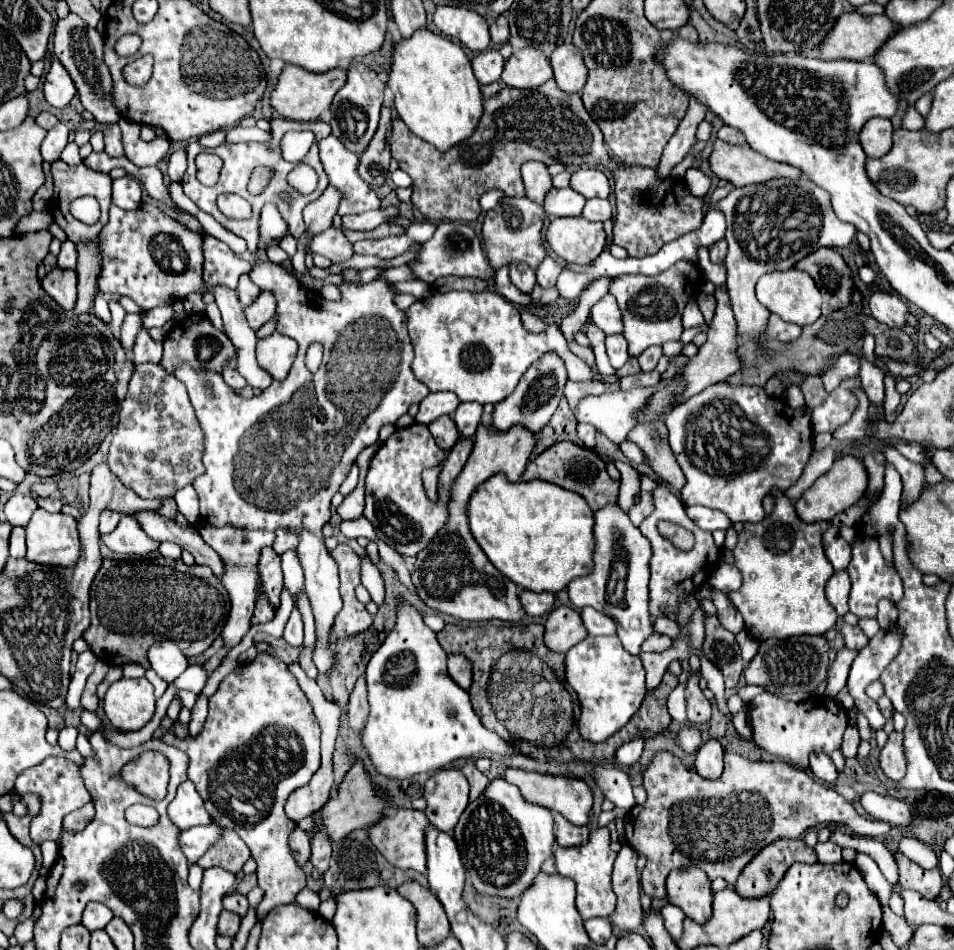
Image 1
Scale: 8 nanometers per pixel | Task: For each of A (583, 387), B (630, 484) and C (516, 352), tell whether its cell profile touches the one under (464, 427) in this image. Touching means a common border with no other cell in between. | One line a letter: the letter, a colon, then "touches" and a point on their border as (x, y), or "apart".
A: apart
B: apart
C: touches (473, 401)

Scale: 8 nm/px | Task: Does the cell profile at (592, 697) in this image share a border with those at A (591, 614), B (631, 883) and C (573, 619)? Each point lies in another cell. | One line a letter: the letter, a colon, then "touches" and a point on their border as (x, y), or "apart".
A: touches (601, 635)
B: apart
C: touches (577, 643)

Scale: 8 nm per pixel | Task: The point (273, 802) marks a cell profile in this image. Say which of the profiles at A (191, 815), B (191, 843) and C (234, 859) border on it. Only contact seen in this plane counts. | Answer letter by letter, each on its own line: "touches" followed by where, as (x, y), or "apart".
A: touches (201, 798)
B: touches (218, 824)
C: touches (239, 838)

